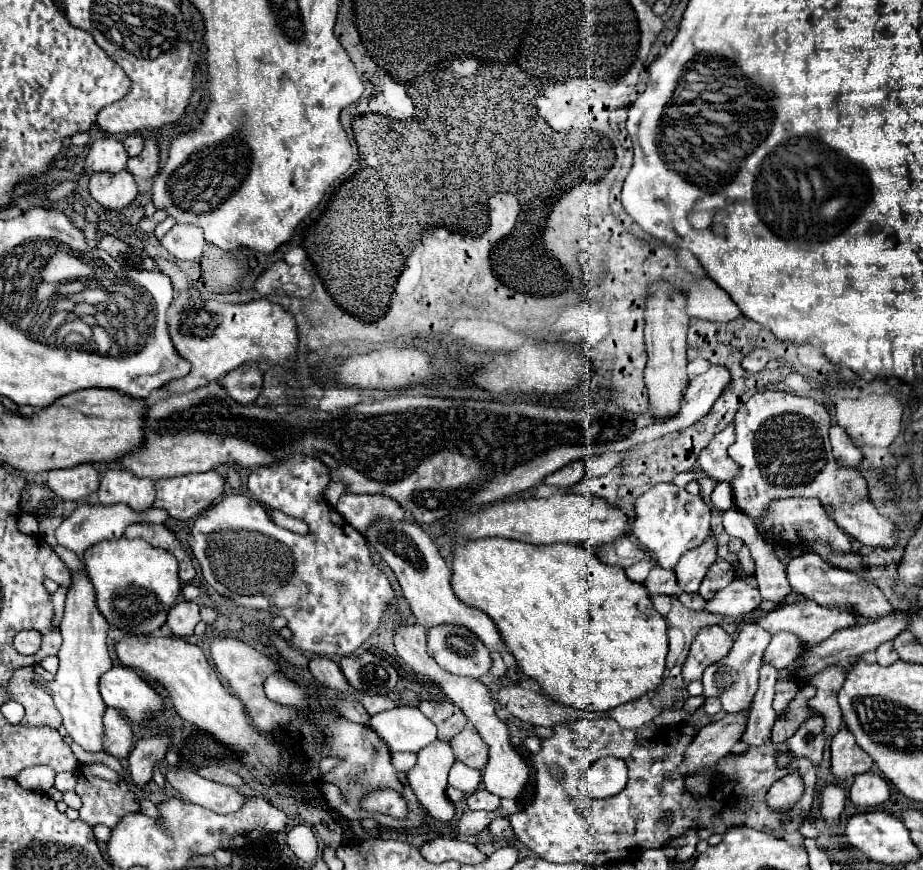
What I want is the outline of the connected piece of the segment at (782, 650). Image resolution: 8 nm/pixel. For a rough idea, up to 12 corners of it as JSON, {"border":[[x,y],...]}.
{"border":[[795,633],[773,635],[763,659],[783,669],[803,649]]}

